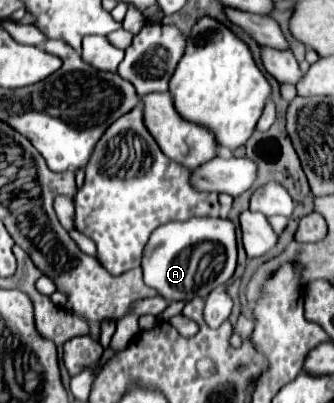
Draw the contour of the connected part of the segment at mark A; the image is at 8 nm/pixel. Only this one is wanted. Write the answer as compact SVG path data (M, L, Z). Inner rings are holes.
M190 218L184 222L168 222L156 228L144 248L144 258L142 258L142 270L144 270L144 282L146 286L158 290L160 296L166 300L192 300L196 296L206 298L208 292L212 292L216 286L228 282L236 270L236 226L228 218Z

